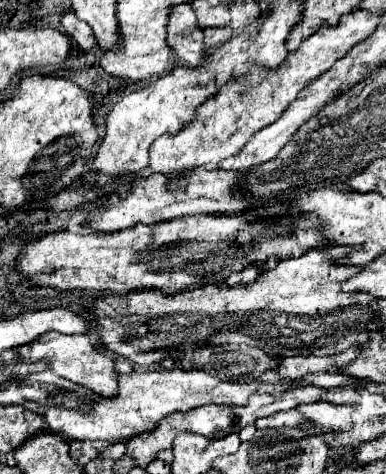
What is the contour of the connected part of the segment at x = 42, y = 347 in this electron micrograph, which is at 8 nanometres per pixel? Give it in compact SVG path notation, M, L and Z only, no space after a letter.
M58 332L42 334L42 338L38 338L36 342L30 344L30 354L26 356L26 360L30 360L30 362L44 360L48 364L48 370L52 370L54 374L58 374L66 380L72 380L76 384L82 384L106 398L110 398L110 394L118 392L118 382L116 382L118 374L114 370L114 360L110 356L98 352L86 334L72 334L72 336L58 334Z

